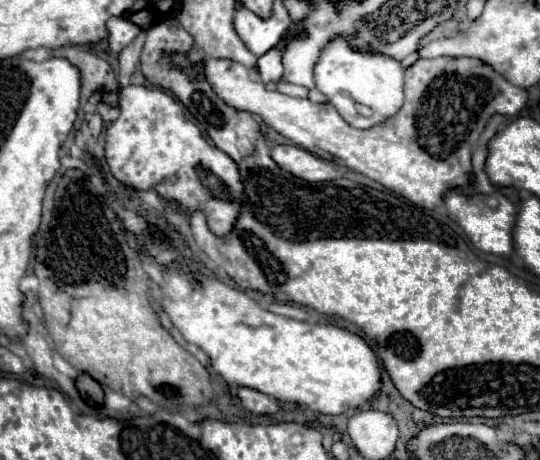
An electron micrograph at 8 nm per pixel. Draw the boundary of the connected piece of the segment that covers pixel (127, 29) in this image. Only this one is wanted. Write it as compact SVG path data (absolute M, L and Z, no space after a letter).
M109 17L107 19L107 41L111 51L121 53L137 35L139 35L139 27L127 19L121 17Z

